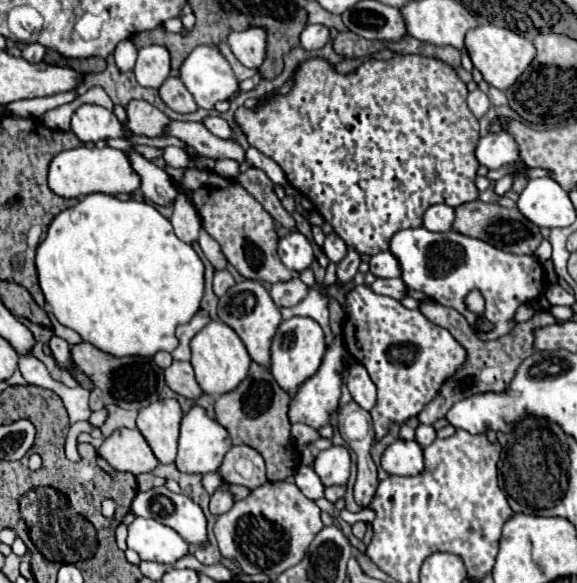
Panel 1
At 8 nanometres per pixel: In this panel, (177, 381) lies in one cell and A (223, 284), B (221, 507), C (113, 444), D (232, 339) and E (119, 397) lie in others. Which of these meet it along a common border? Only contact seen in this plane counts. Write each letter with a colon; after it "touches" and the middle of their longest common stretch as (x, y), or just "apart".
A: apart
B: apart
C: apart
D: touches (194, 377)
E: touches (163, 378)

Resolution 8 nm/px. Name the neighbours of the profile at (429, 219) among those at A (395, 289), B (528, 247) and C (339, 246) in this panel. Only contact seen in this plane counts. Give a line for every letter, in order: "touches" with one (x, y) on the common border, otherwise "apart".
A: apart
B: touches (454, 219)
C: apart

